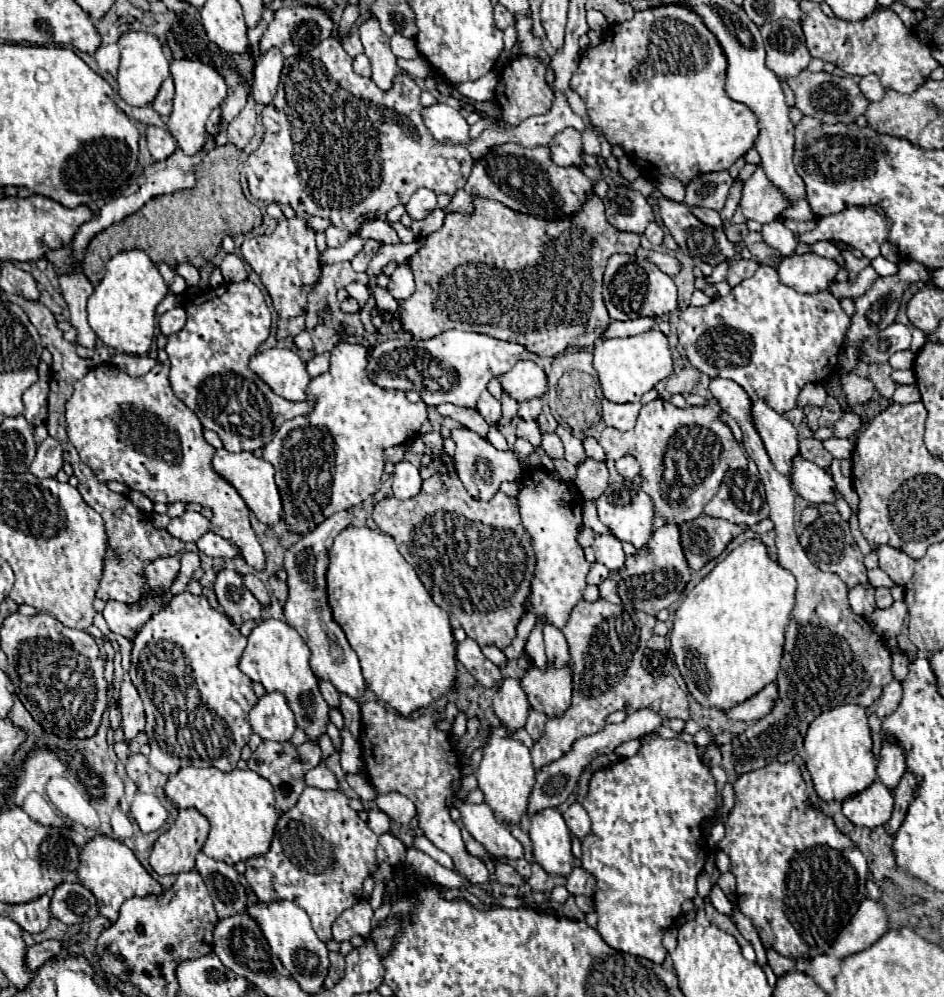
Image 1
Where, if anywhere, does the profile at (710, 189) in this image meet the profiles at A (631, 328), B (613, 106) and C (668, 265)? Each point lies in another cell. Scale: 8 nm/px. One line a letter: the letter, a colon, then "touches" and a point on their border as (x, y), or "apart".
A: apart
B: touches (705, 172)
C: apart

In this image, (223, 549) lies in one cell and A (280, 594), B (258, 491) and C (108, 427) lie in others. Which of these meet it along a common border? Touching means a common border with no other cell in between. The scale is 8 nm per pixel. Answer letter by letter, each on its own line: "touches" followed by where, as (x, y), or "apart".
A: apart
B: apart
C: touches (230, 540)

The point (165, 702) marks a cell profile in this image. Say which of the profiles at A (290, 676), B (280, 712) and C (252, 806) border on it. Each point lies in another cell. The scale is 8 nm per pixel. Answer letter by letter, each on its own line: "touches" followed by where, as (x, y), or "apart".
A: touches (239, 660)
B: touches (248, 717)
C: touches (203, 767)

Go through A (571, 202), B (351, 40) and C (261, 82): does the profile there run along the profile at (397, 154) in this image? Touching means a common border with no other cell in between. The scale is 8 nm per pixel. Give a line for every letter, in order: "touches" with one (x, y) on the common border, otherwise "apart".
A: touches (468, 176)
B: touches (347, 52)
C: touches (278, 83)

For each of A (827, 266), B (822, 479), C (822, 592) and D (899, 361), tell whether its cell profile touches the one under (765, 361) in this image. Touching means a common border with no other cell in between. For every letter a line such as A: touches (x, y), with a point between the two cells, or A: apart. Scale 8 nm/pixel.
A: touches (794, 288)
B: apart
C: touches (734, 382)
D: apart

